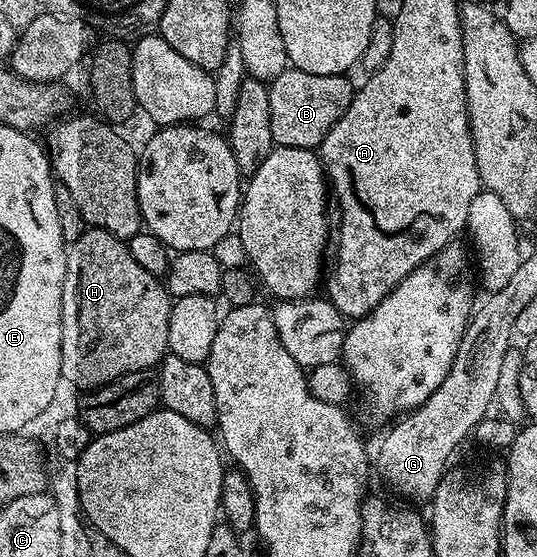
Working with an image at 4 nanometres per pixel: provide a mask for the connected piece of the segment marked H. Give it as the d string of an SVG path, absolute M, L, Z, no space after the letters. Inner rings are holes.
M87 227L80 235L80 239L69 242L66 250L66 270L64 271L62 306L60 307L60 323L62 324L62 330L60 331L60 367L62 368L62 381L65 384L75 385L78 391L89 391L98 389L109 381L120 379L132 371L154 369L168 353L166 344L168 343L168 319L170 318L171 304L172 298L166 292L165 284L159 278L148 275L148 271L144 271L144 267L140 267L140 263L136 263L136 259L132 259L132 251L125 240L114 237L106 229Z

